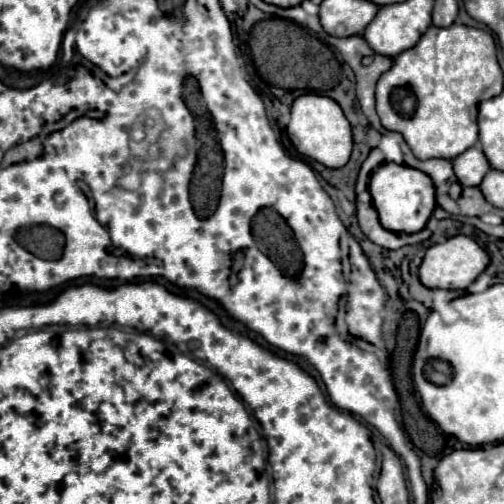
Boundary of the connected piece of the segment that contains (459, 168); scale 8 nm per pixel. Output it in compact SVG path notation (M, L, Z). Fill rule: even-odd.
M471 146L463 154L459 154L453 162L453 170L461 182L461 186L479 186L483 176L489 172L489 162L479 146Z

